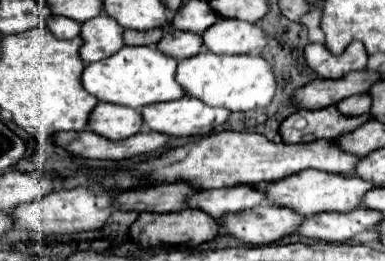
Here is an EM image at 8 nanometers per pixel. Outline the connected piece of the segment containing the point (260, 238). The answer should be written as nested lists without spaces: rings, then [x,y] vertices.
[[[259,205],[255,211],[243,211],[241,215],[223,215],[219,219],[227,233],[235,235],[239,241],[249,245],[269,245],[283,237],[295,235],[305,221],[303,215],[289,207]]]

